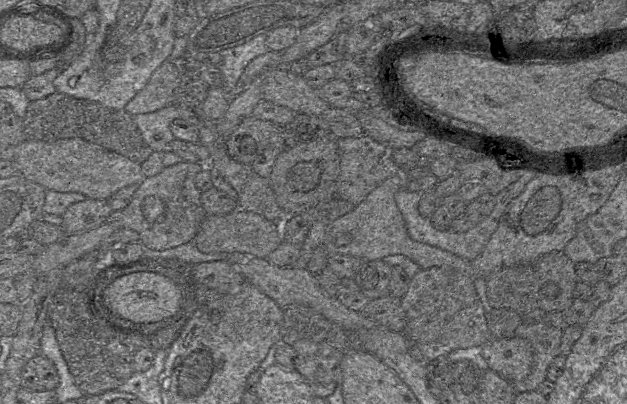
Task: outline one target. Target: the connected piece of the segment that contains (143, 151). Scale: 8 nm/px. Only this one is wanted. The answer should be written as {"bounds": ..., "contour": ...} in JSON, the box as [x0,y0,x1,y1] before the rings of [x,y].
{"bounds":[23,92,153,164],"contour":[[[55,92],[45,98],[30,101],[23,121],[26,140],[56,141],[81,138],[138,164],[142,164],[153,153],[133,117],[125,110],[113,110],[98,102],[77,99],[64,93]]]}

